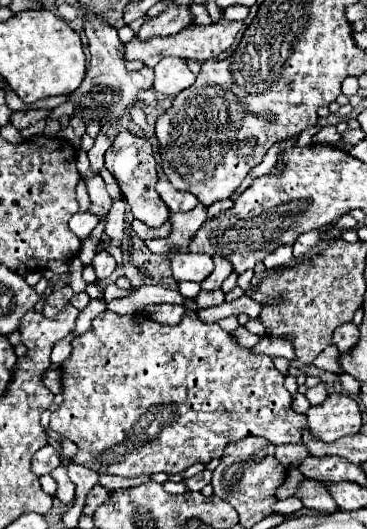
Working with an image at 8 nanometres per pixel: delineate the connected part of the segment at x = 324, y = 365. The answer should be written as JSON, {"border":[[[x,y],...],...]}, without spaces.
{"border":[[[331,344],[331,346],[327,346],[317,358],[315,358],[315,366],[317,368],[321,368],[321,370],[327,370],[327,372],[343,372],[341,368],[339,368],[339,350],[335,348],[335,344]]]}

